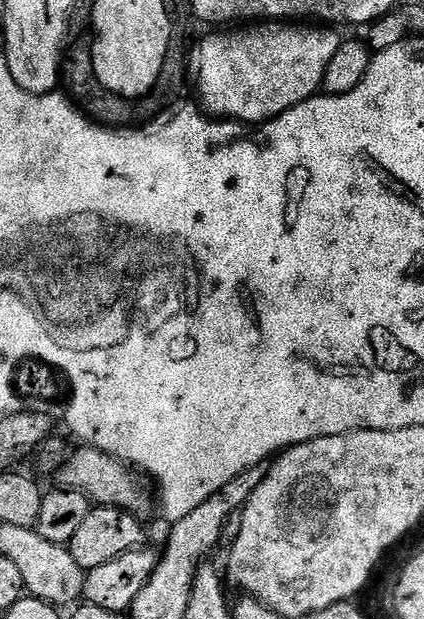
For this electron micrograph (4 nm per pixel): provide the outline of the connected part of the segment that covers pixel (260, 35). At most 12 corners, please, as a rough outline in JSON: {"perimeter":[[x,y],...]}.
{"perimeter":[[257,22],[197,48],[210,117],[260,126],[322,91],[342,37]]}

